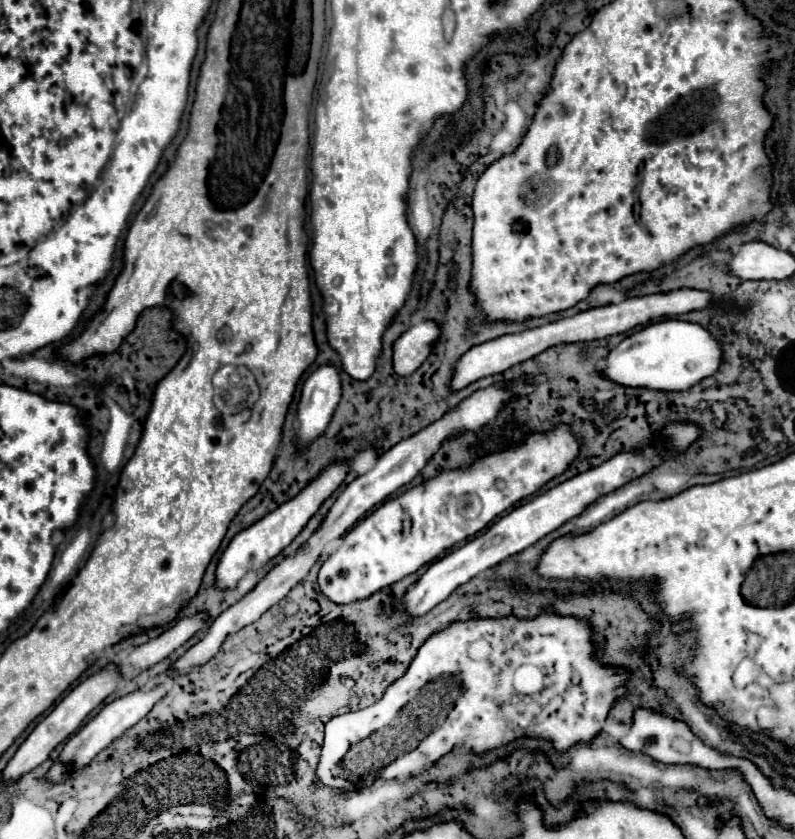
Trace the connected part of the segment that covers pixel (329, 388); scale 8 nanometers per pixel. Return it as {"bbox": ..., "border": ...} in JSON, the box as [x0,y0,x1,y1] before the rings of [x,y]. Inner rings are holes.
{"bbox":[298,363,340,445],"border":[[[324,363],[310,373],[304,381],[302,399],[298,403],[298,439],[302,445],[324,433],[340,397],[340,373],[332,363]]]}

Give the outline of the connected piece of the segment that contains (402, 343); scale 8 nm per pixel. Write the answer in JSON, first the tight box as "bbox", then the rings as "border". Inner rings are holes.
{"bbox":[392,321,438,377],"border":[[[434,321],[416,323],[406,333],[402,333],[392,347],[394,351],[392,365],[396,375],[400,377],[412,375],[430,355],[436,339],[438,339],[438,325]]]}

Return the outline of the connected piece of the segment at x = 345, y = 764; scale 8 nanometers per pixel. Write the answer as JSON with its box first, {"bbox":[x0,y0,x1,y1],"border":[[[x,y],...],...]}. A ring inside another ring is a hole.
{"bbox":[316,609,630,789],"border":[[[542,609],[532,619],[518,619],[510,615],[498,619],[476,617],[468,621],[454,621],[424,641],[406,675],[394,681],[378,703],[362,711],[334,717],[326,723],[326,737],[316,777],[320,783],[334,789],[358,789],[372,785],[378,775],[384,779],[418,775],[436,759],[450,753],[458,743],[464,743],[478,753],[506,745],[522,735],[548,739],[558,751],[566,751],[580,741],[590,741],[602,731],[604,717],[618,697],[630,693],[630,669],[602,663],[598,659],[602,649],[604,647],[594,639],[594,629],[584,617],[560,615],[554,609]],[[526,663],[540,667],[544,673],[544,689],[534,695],[516,695],[512,689],[512,675]],[[442,677],[450,677],[452,681],[444,687],[428,687],[430,683],[438,683]]]}

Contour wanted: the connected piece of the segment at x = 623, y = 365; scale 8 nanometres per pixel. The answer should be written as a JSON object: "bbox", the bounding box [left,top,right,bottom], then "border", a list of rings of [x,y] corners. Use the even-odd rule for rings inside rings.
{"bbox":[602,319,722,391],"border":[[[664,319],[646,325],[644,329],[626,337],[606,357],[602,375],[618,385],[648,387],[656,391],[686,391],[706,377],[712,377],[722,365],[722,345],[696,323],[680,319]]]}

